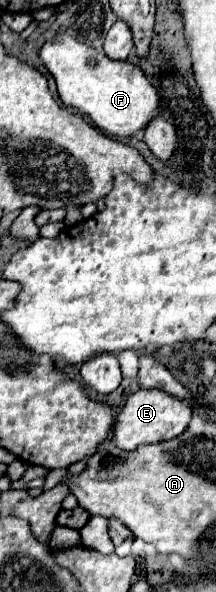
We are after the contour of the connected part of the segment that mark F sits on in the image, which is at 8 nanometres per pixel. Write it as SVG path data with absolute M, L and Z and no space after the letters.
M58 34L42 44L38 56L54 76L64 106L86 114L108 136L132 136L158 114L156 88L148 82L144 72L130 62L110 60L104 52L96 52L68 34Z

